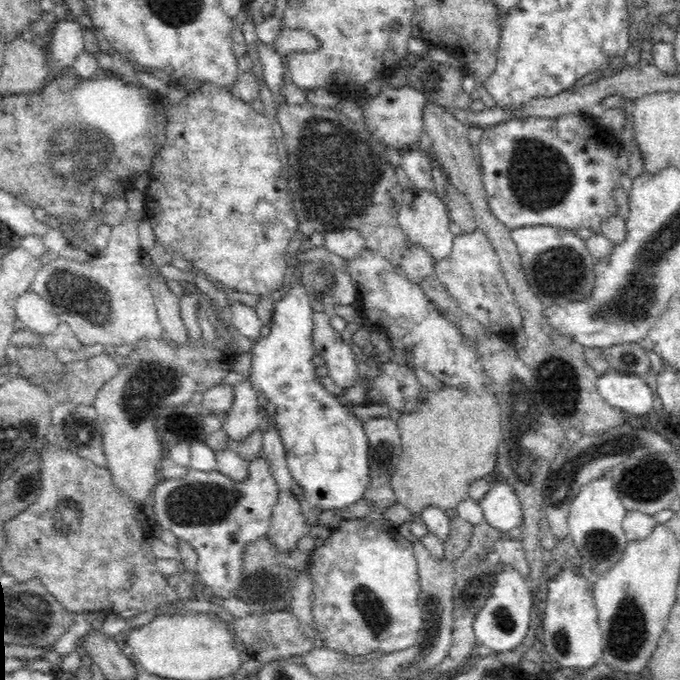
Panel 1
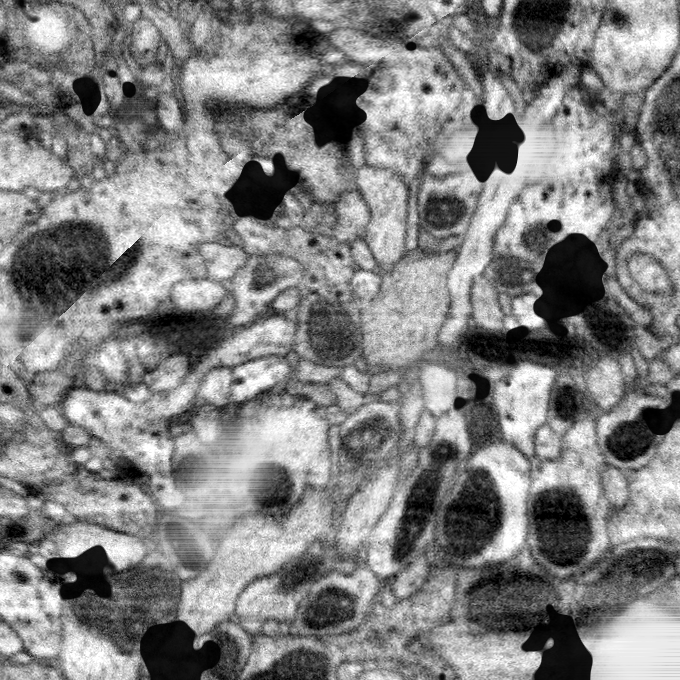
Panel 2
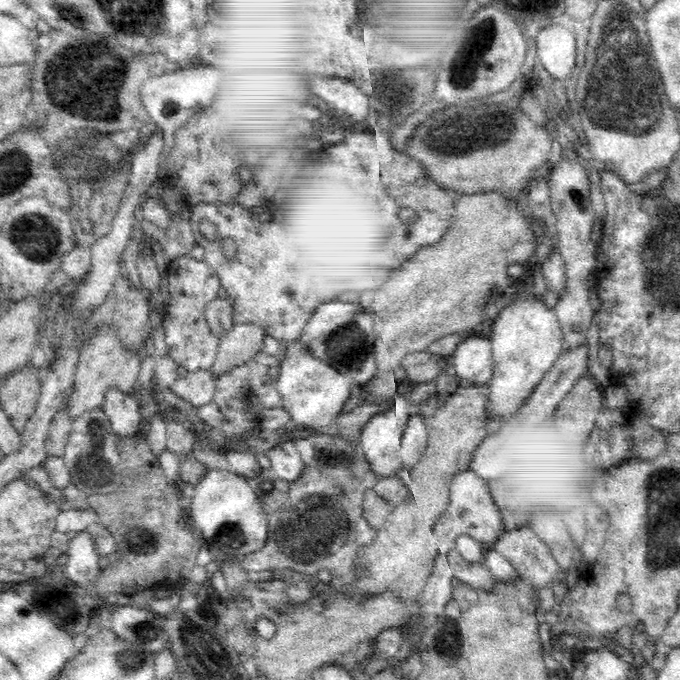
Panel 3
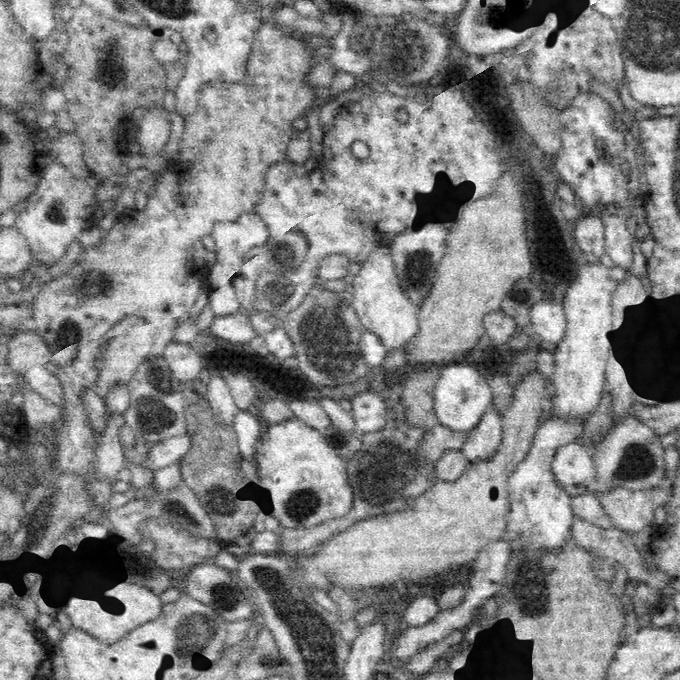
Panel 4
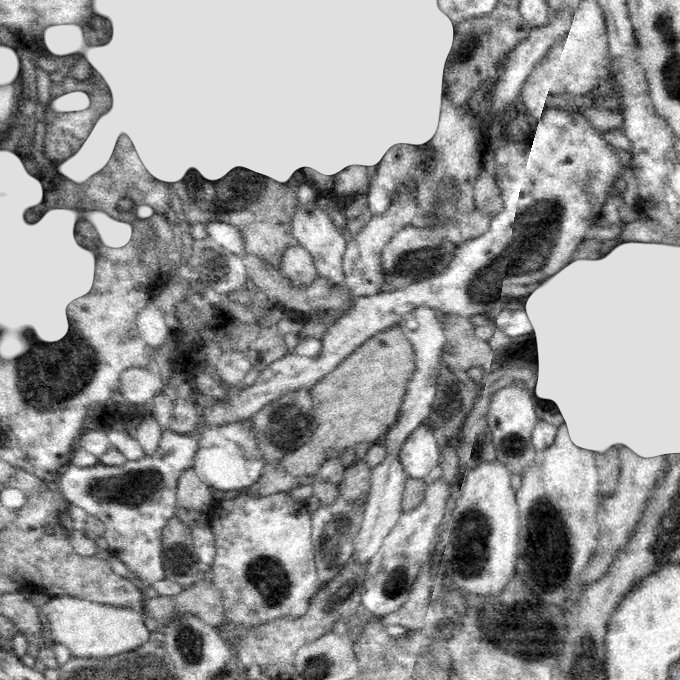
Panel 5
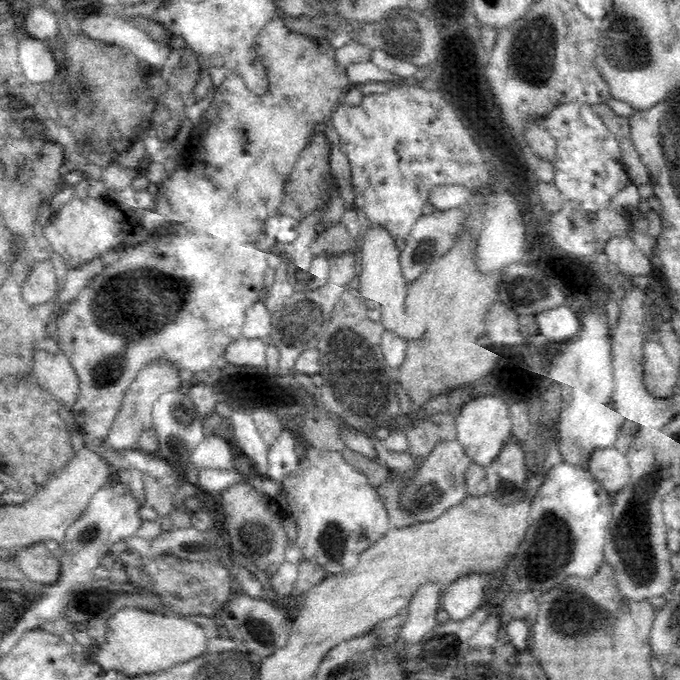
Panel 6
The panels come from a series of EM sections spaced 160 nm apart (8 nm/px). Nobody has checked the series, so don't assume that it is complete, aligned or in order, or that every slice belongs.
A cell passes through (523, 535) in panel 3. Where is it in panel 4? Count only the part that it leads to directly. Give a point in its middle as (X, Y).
(631, 510)

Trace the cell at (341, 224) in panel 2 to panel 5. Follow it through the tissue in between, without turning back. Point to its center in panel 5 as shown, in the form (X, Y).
(297, 267)

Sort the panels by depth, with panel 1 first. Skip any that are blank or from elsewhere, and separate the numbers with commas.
1, 5, 2, 6, 4, 3

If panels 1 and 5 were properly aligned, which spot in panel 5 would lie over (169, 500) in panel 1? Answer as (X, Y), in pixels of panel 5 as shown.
(81, 487)

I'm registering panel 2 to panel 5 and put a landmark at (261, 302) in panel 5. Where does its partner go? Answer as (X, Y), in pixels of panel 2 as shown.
(323, 236)

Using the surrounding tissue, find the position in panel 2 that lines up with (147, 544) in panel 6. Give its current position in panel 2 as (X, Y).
(89, 476)

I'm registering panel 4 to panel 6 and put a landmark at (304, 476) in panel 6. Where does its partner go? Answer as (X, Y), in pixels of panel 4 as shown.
(278, 457)

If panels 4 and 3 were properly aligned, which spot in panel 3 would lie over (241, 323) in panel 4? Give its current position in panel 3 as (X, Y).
(179, 388)

